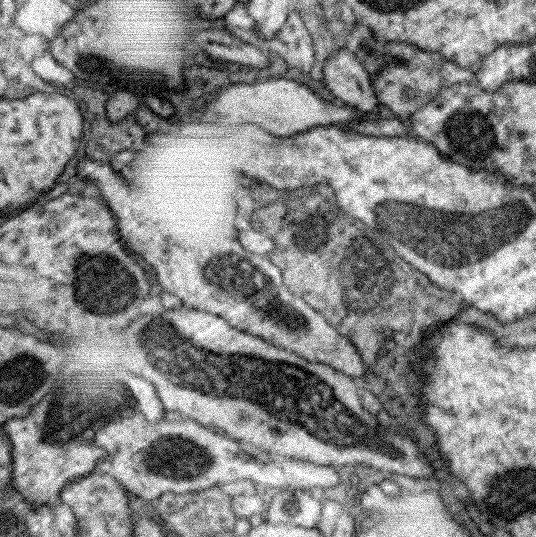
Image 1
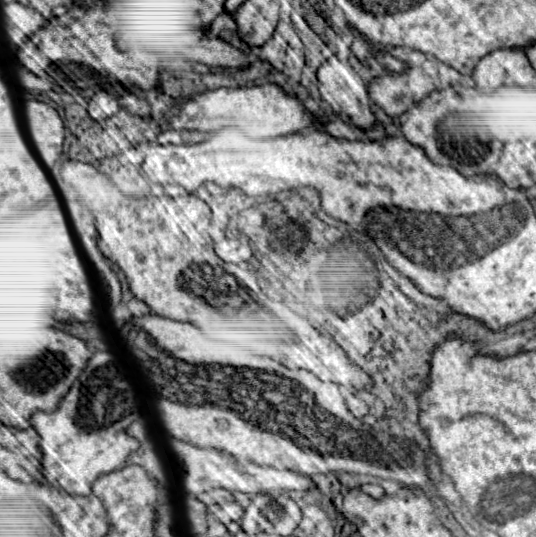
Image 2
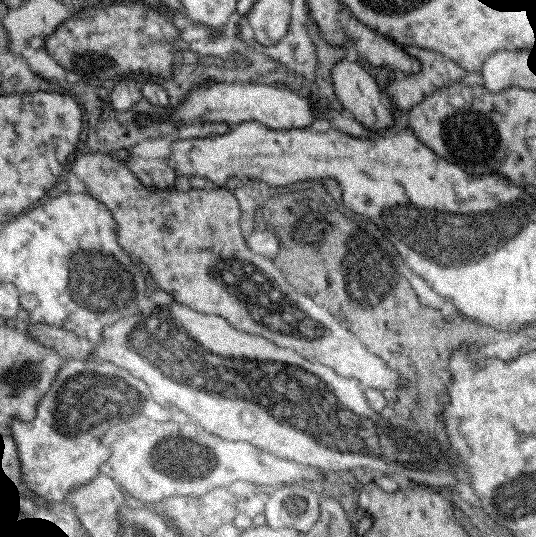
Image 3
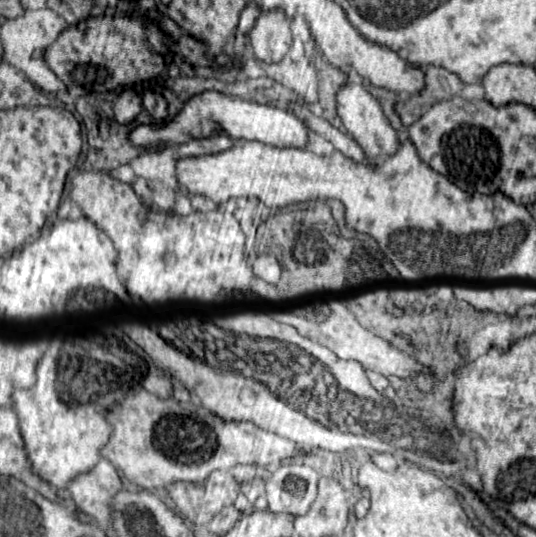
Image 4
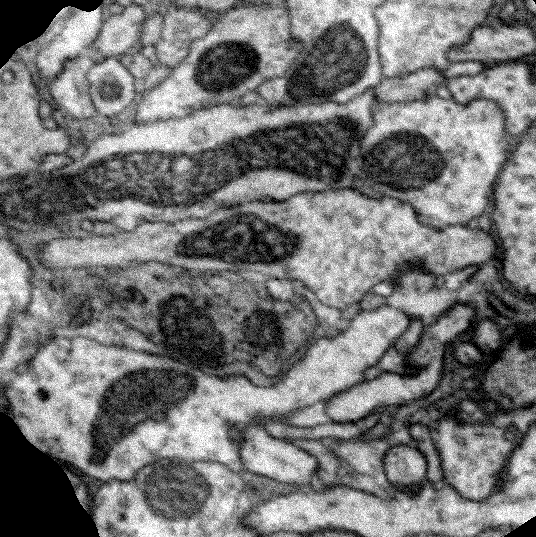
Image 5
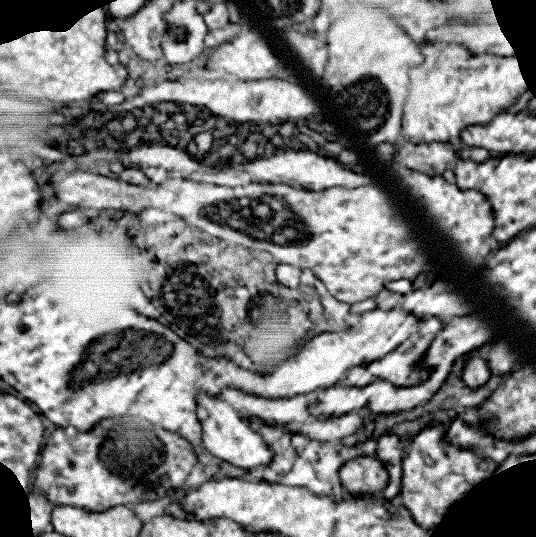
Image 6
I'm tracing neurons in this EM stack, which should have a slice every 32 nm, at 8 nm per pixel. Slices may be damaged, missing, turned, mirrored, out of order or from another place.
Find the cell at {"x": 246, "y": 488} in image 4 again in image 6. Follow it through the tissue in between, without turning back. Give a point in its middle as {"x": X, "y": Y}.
{"x": 216, "y": 17}

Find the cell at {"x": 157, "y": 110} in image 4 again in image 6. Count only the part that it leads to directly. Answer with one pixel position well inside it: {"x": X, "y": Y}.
{"x": 475, "y": 373}

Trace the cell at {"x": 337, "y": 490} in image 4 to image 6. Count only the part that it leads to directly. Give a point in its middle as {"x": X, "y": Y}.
{"x": 143, "y": 31}

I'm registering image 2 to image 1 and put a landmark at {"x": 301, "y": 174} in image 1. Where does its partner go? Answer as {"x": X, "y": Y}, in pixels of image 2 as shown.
{"x": 281, "y": 180}

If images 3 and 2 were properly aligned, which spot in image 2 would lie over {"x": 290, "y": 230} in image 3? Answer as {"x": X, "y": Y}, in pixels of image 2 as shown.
{"x": 266, "y": 237}

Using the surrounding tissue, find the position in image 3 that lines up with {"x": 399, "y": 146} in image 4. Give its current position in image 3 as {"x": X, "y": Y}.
{"x": 398, "y": 127}

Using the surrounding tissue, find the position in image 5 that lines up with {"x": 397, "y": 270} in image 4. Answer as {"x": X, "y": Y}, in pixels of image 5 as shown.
{"x": 175, "y": 359}

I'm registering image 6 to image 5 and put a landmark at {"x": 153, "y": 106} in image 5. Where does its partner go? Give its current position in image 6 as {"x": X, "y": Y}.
{"x": 220, "y": 61}

